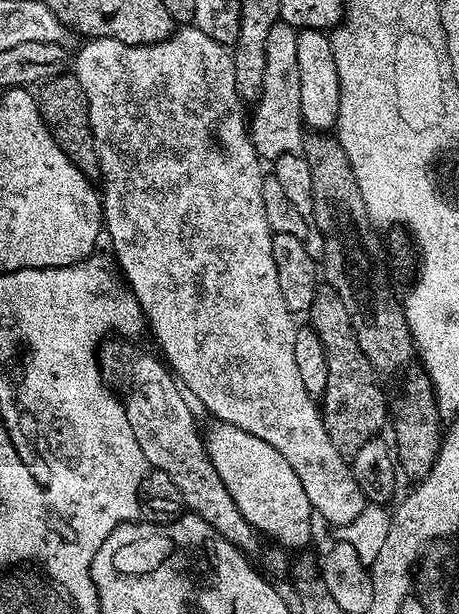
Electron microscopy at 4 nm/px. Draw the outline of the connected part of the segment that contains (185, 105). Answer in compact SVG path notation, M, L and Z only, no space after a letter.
M195 25L181 26L166 41L158 41L154 45L122 45L122 41L114 41L113 39L88 39L85 47L81 49L77 55L74 55L74 74L77 81L82 85L82 93L84 100L88 106L88 124L92 130L94 137L94 145L96 146L96 165L98 168L98 187L102 192L102 202L104 205L104 225L106 228L106 239L112 242L111 254L114 256L115 266L118 268L119 274L128 285L128 290L132 292L136 298L136 304L140 307L141 316L148 319L148 327L152 330L152 335L156 338L156 343L160 346L159 354L162 356L163 362L167 364L177 380L190 392L198 397L204 406L208 415L212 414L213 420L221 423L229 423L238 429L244 429L246 433L252 433L254 437L260 437L262 441L266 441L266 445L274 445L274 449L278 449L278 453L282 453L282 457L286 457L286 461L290 461L290 469L294 469L294 473L298 473L298 477L302 481L302 489L306 489L306 497L310 497L310 505L313 512L317 516L320 515L328 523L333 523L336 529L341 529L349 525L366 506L366 500L362 489L358 489L358 481L354 481L352 476L352 468L349 460L338 453L338 449L334 449L334 445L330 441L330 437L324 428L324 416L321 408L318 406L317 400L310 397L310 393L306 393L306 385L302 385L302 377L298 374L298 364L294 362L294 333L296 332L298 323L294 321L293 311L286 305L286 300L282 298L282 289L278 286L278 269L274 265L274 245L272 244L272 236L274 232L270 229L270 225L266 221L266 208L262 206L262 185L264 184L265 168L262 169L262 160L257 155L254 145L252 144L252 136L250 134L249 124L246 122L246 115L240 112L240 103L242 104L242 96L240 90L236 88L236 66L232 60L232 51L225 44L214 41L214 37L206 37L206 33L202 33L202 29L198 29Z

